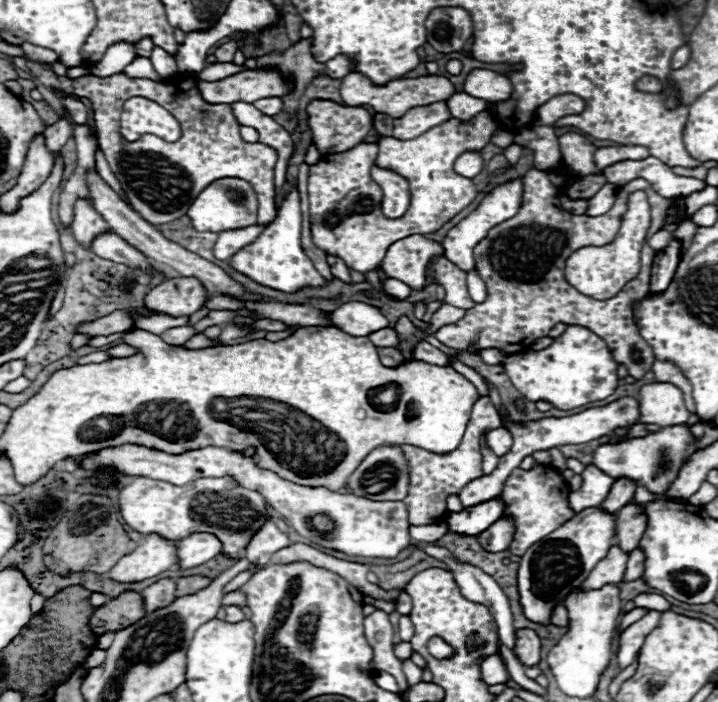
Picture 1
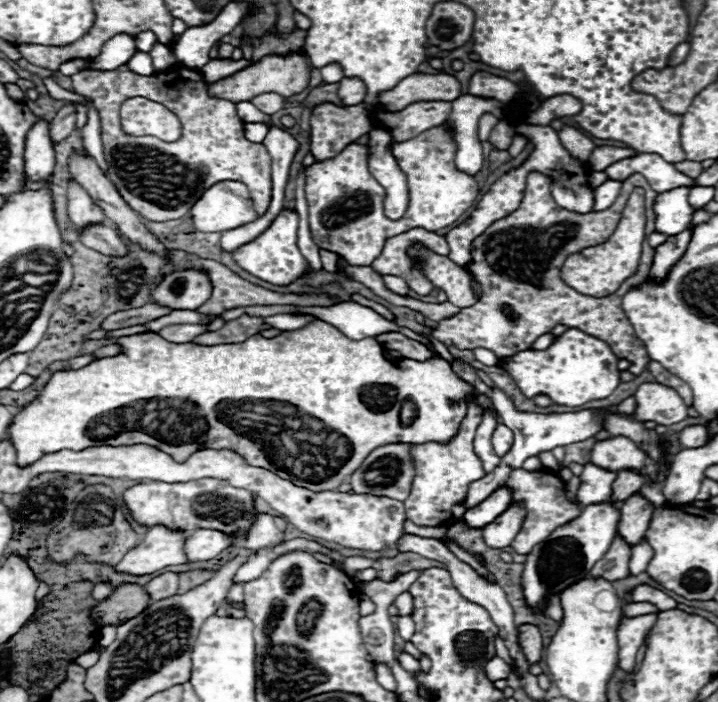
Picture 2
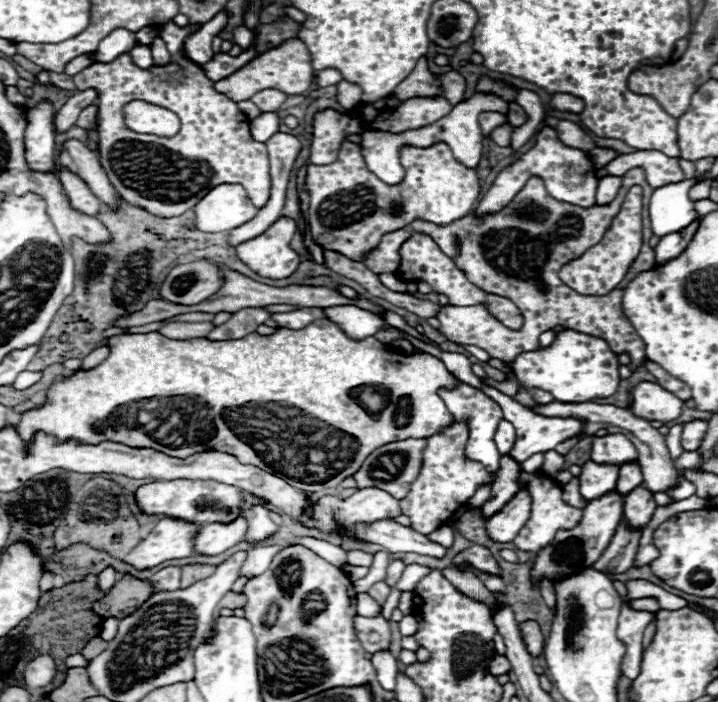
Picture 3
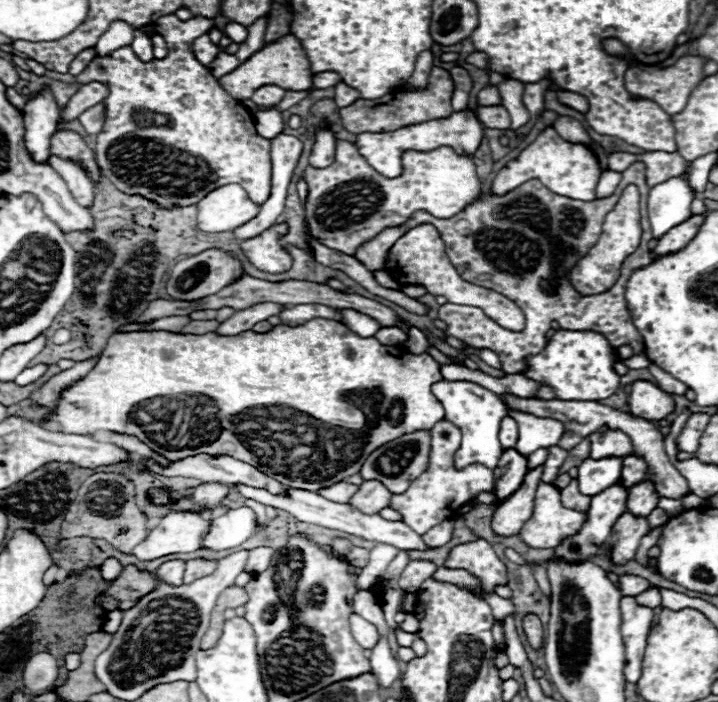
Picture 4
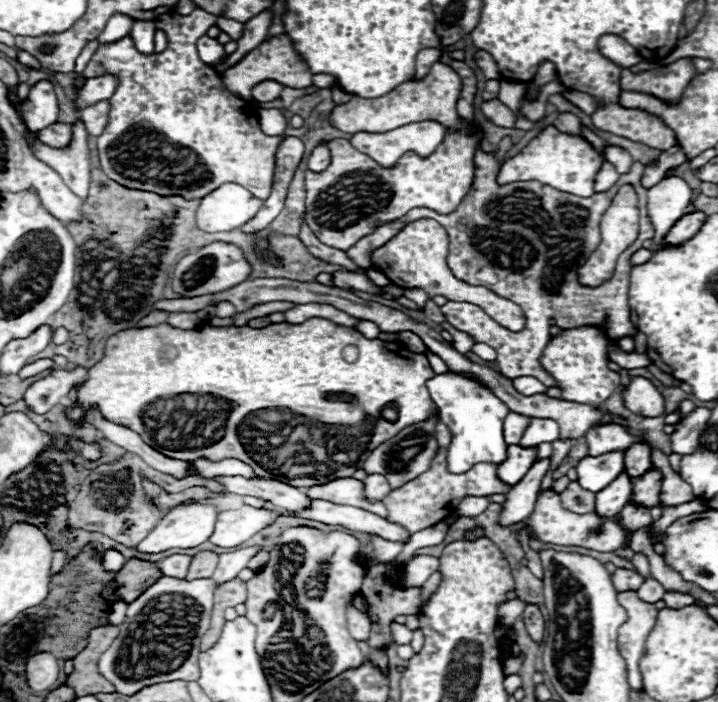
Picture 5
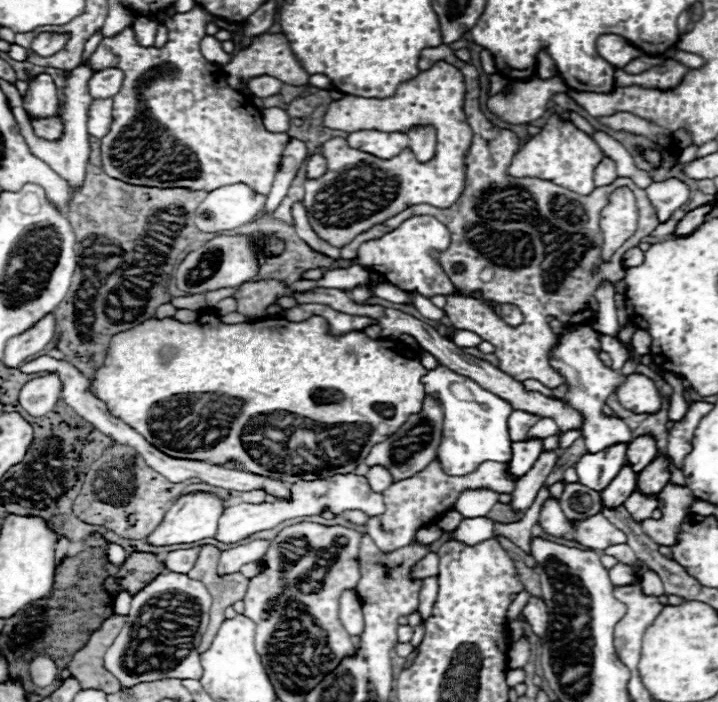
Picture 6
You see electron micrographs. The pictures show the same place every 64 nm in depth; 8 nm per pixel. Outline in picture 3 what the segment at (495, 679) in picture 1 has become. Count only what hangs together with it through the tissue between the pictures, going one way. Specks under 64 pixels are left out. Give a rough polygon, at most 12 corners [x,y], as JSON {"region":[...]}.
{"region":[[494,656],[488,664],[492,676],[508,674],[510,662],[506,656]]}

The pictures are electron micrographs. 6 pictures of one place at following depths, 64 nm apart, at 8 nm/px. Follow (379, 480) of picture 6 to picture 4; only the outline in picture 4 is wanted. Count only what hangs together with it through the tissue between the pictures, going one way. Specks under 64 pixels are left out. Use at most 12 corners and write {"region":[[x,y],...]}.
{"region":[[362,482],[348,504],[380,514],[392,494],[380,482]]}

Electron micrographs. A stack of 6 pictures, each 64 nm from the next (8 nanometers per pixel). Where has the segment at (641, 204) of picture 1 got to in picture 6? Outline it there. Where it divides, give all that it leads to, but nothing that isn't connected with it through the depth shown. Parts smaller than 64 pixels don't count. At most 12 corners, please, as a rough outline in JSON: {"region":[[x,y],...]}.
{"region":[[617,188],[600,214],[602,262],[636,232],[632,190]]}

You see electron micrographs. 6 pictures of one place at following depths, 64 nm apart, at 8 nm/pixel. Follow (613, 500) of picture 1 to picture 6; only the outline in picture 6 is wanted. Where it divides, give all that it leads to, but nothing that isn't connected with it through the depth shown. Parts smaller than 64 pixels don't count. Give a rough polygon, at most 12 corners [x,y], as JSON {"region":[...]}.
{"region":[[654,438],[632,440],[626,460],[640,474],[658,456]]}

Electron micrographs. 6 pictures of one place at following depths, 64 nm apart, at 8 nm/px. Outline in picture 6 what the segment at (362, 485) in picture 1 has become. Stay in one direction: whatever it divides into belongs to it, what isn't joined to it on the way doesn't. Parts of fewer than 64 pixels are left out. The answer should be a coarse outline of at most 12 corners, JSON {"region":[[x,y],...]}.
{"region":[[442,408],[424,410],[364,460],[394,482],[422,472],[442,438]]}

